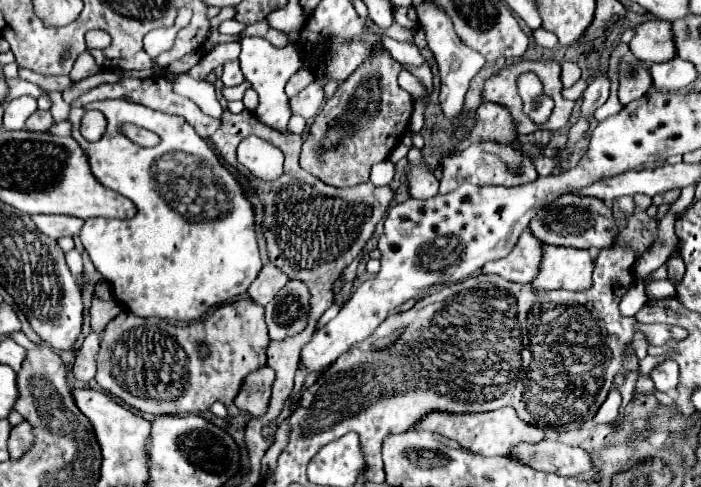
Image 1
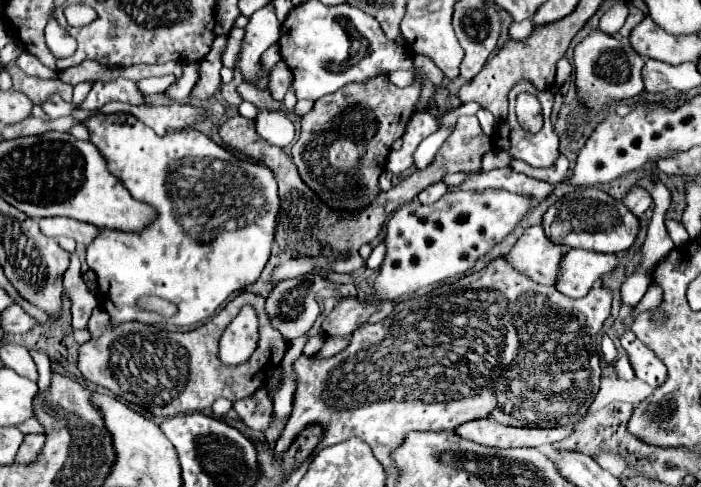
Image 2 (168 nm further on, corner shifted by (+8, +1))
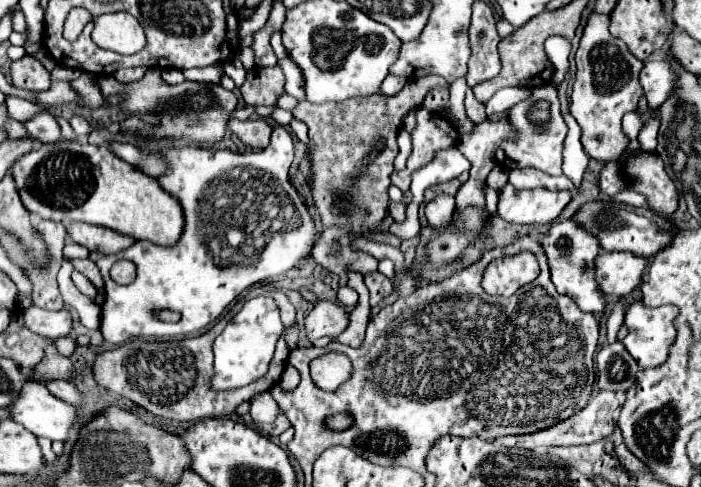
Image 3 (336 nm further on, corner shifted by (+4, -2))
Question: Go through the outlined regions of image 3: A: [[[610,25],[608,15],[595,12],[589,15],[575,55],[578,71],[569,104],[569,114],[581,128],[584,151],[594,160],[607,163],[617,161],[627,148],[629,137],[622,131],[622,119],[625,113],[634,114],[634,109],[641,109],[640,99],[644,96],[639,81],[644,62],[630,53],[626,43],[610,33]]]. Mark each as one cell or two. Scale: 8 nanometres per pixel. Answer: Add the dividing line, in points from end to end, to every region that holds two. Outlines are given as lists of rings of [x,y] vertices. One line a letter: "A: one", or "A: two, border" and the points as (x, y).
A: one

